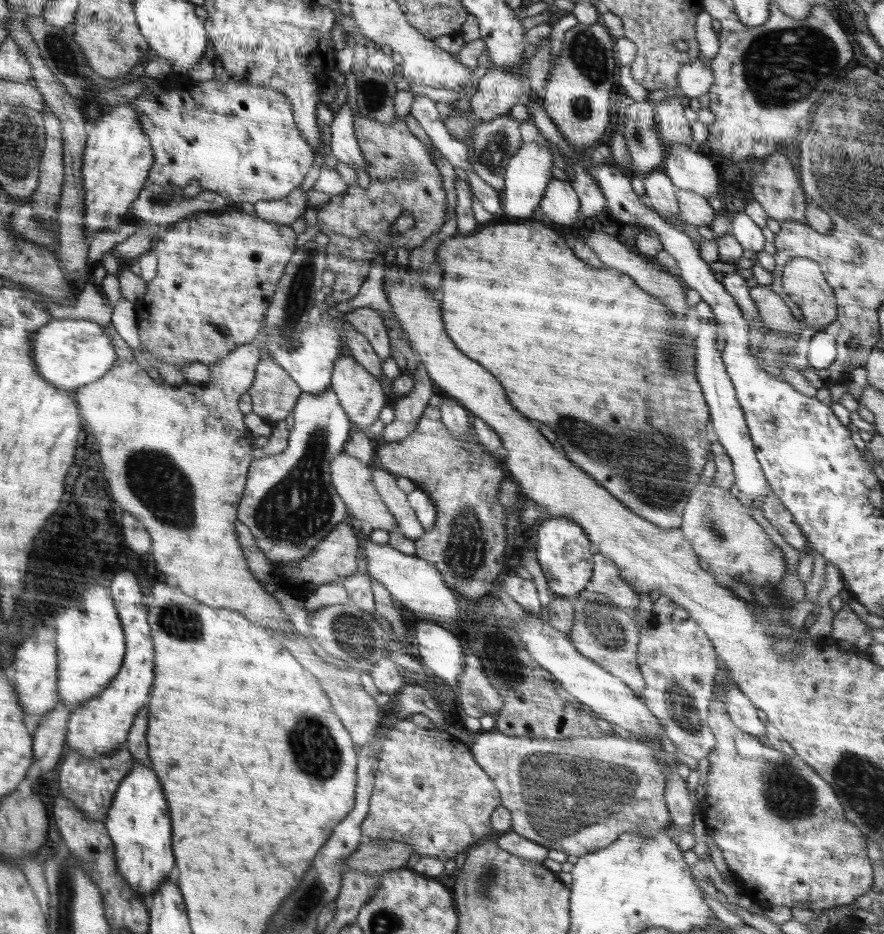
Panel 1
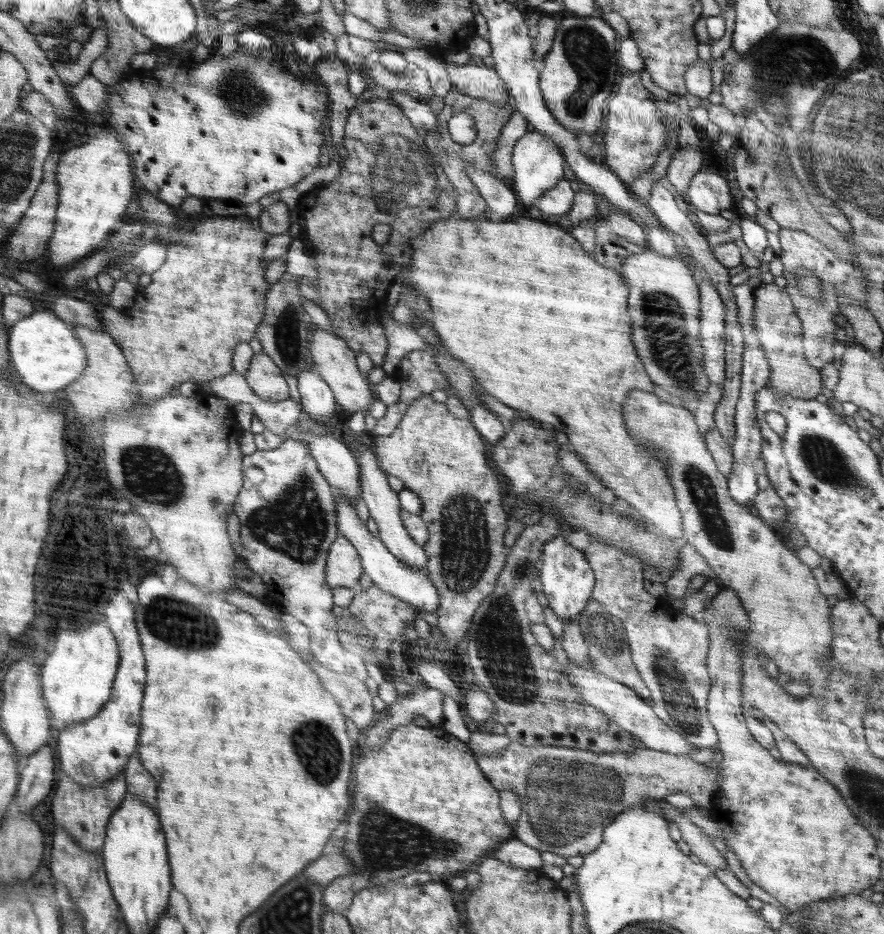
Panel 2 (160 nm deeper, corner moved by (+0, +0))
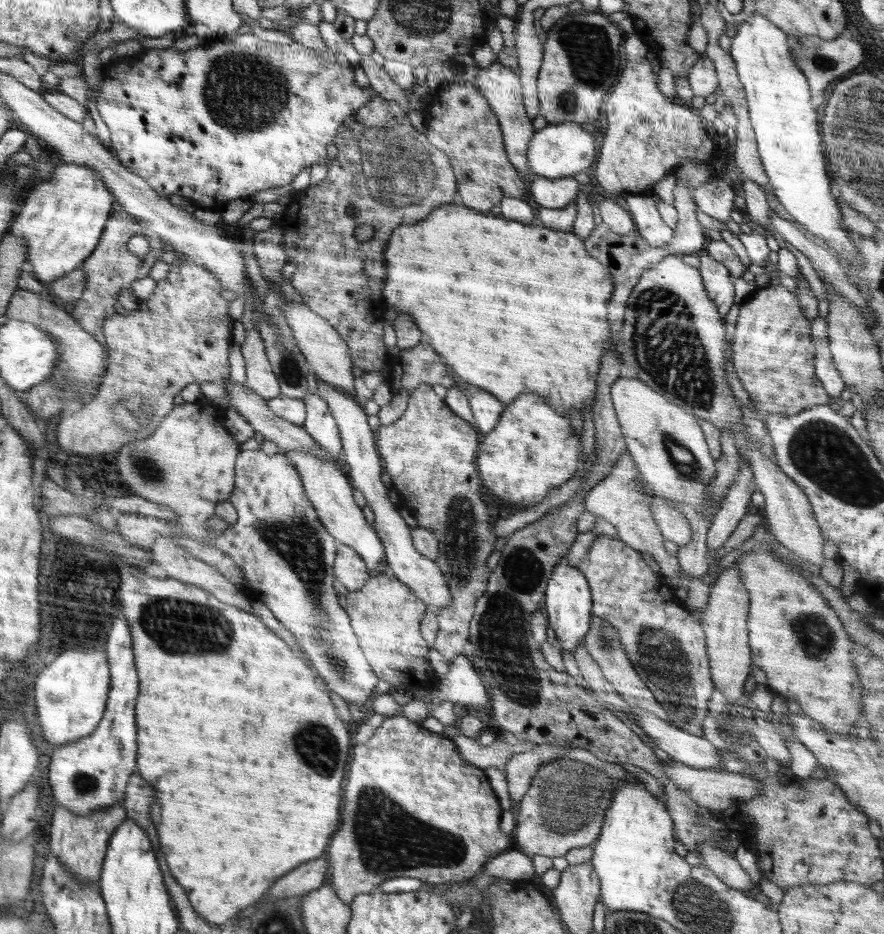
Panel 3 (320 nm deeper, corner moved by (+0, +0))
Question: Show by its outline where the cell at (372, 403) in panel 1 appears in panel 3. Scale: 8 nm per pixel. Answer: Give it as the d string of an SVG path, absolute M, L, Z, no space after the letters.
M284 297L284 306L280 306L282 314L285 314L288 326L291 327L294 340L298 348L309 364L310 372L322 379L324 383L331 387L346 392L350 396L355 396L353 362L349 355L349 348L345 340L338 334L338 331L322 316L312 312L304 304L288 302Z

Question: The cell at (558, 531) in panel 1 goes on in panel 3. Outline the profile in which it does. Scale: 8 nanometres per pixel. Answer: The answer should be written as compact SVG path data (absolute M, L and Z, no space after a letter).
M565 558L559 560L547 582L545 598L541 605L549 626L556 633L559 646L562 650L573 653L574 649L582 644L584 637L586 637L592 617L591 590L582 568L567 564Z

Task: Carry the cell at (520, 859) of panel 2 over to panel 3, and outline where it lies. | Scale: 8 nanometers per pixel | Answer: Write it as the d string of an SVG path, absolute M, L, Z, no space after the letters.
M518 848L491 858L482 868L481 875L485 873L507 882L527 880L535 876L531 857Z

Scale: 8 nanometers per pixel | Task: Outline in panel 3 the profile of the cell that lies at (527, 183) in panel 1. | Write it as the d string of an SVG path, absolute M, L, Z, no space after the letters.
M575 122L549 123L546 127L536 130L526 150L526 162L532 172L531 179L535 176L556 180L573 177L578 172L588 170L596 156L592 135Z

